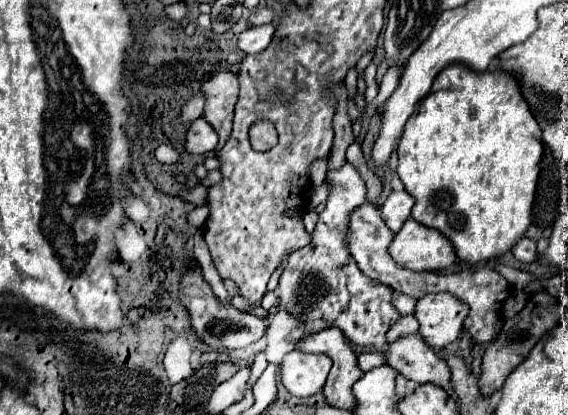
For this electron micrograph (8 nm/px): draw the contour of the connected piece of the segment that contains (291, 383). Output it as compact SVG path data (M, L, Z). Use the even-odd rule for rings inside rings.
M292 350L280 364L282 384L292 396L312 396L322 390L332 368L328 354L302 354Z

